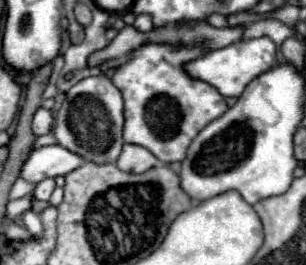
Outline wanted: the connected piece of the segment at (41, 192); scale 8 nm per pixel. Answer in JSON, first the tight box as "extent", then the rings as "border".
{"extent":[34,178,56,200],"border":[[[46,178],[46,180],[42,180],[42,182],[38,182],[38,184],[36,184],[34,198],[36,198],[36,200],[48,200],[54,188],[56,188],[54,180],[52,180],[52,178]]]}

